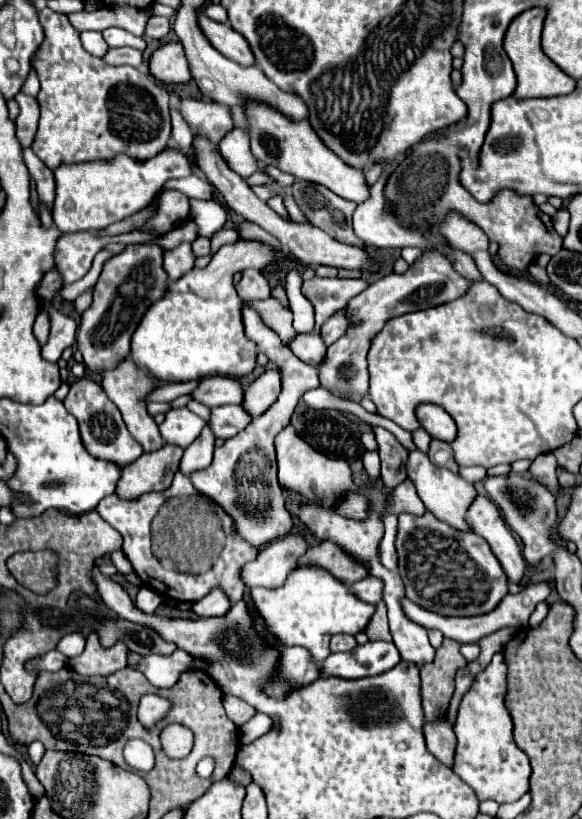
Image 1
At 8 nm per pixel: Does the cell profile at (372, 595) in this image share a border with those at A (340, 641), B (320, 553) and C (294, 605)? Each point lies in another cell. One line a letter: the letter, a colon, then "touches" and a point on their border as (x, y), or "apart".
A: apart
B: touches (359, 580)
C: touches (359, 597)

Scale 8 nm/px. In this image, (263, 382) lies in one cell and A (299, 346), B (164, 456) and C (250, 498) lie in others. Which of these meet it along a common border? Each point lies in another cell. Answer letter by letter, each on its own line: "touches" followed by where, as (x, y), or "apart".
A: apart
B: apart
C: touches (277, 396)

